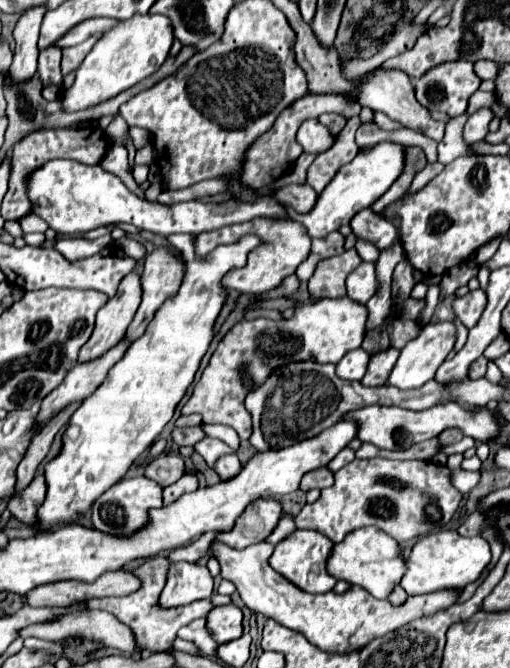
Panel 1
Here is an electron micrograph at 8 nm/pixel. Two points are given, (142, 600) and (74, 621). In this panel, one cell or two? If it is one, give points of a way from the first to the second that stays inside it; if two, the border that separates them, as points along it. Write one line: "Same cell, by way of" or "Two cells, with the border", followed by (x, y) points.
Two cells, with the border (85, 607), (110, 612), (110, 614), (113, 614), (122, 624), (128, 626), (128, 628), (132, 630), (134, 635), (136, 654)

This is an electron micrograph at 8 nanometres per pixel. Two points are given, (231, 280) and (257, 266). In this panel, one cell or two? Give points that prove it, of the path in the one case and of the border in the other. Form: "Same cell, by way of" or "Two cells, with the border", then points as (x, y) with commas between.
Same cell, by way of (238, 284)

